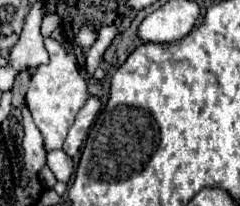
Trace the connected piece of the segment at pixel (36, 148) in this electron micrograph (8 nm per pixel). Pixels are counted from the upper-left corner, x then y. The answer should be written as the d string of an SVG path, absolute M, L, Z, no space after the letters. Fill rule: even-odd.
M27 107L23 109L23 127L25 127L25 137L23 137L23 161L29 171L39 173L39 169L45 165L45 149L41 141L41 133L35 127Z

